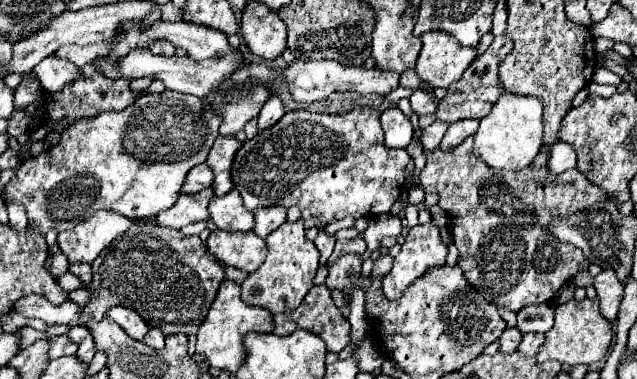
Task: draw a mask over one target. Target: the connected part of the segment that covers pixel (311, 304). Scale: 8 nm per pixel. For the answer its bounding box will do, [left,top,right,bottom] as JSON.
[273,285,351,353]

